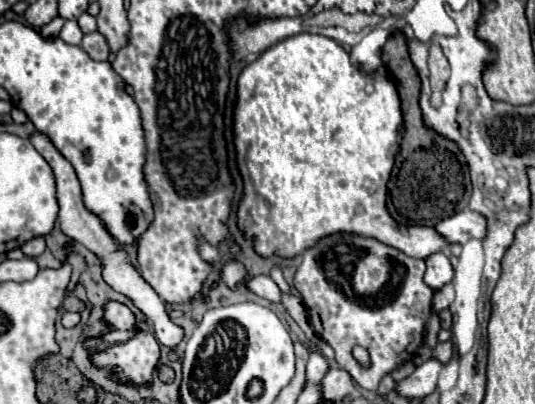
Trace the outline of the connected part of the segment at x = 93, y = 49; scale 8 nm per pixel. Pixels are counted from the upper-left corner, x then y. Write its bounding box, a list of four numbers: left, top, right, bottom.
[82,31,108,57]

